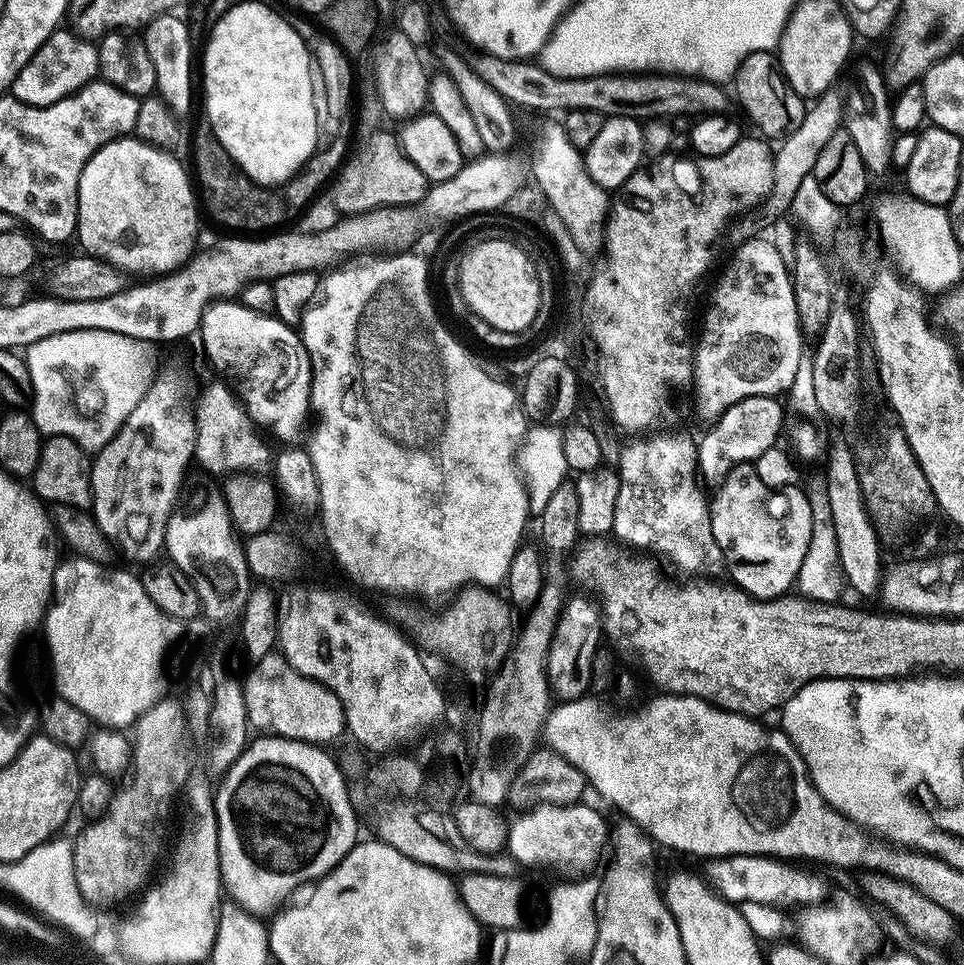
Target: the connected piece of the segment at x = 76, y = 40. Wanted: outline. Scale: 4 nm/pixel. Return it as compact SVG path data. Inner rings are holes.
M58 30L41 46L38 54L34 54L34 58L22 66L22 74L18 74L10 89L11 95L39 108L73 96L80 88L97 79L100 63L96 49L97 45L91 39L78 37L70 30Z

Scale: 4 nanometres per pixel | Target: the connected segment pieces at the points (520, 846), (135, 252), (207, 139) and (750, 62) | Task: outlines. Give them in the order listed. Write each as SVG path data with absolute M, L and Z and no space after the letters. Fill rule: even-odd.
M583 802L575 804L539 804L515 821L508 830L510 856L517 865L537 864L540 868L553 868L556 872L588 874L599 862L600 855L610 844L610 826L595 808Z
M135 138L112 140L92 155L82 170L76 219L76 236L87 255L105 260L121 273L137 272L140 278L161 277L191 260L198 248L196 235L200 232L201 213L189 169L187 172L176 159L173 153L163 152Z
M200 122L196 128L196 137L191 137L192 160L196 163L194 176L198 181L198 196L205 213L209 212L224 230L239 230L244 234L264 234L279 229L290 216L286 206L286 190L283 186L265 186L255 184L247 174L226 154L222 142L213 134L207 122Z
M755 52L747 56L735 74L735 84L736 100L744 107L745 114L752 119L753 126L757 128L755 131L761 137L785 138L802 126L806 111L805 97L799 96L790 86L780 69L779 59L772 52Z

